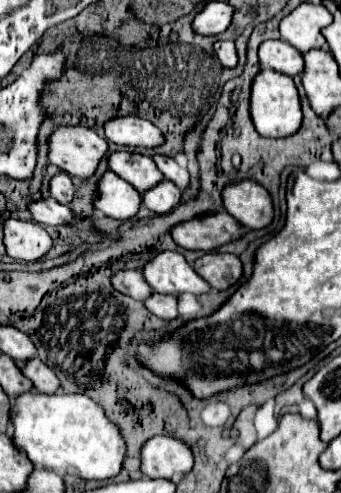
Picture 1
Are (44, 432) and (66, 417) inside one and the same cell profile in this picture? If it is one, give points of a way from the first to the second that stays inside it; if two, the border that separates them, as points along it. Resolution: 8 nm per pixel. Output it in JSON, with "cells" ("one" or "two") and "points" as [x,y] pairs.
{"cells":"one","points":[[53,420]]}

